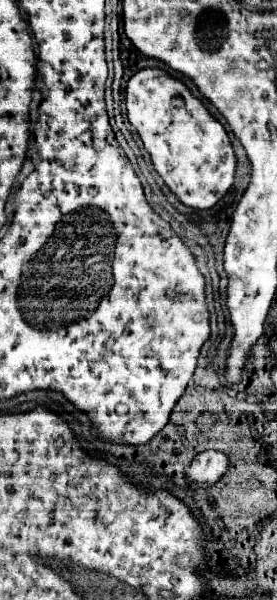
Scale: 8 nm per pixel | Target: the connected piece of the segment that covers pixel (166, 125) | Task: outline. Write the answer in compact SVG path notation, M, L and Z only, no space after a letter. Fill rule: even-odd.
M162 69L138 71L126 87L130 125L138 131L156 173L168 189L192 209L210 209L234 183L236 155L228 133L184 83Z

